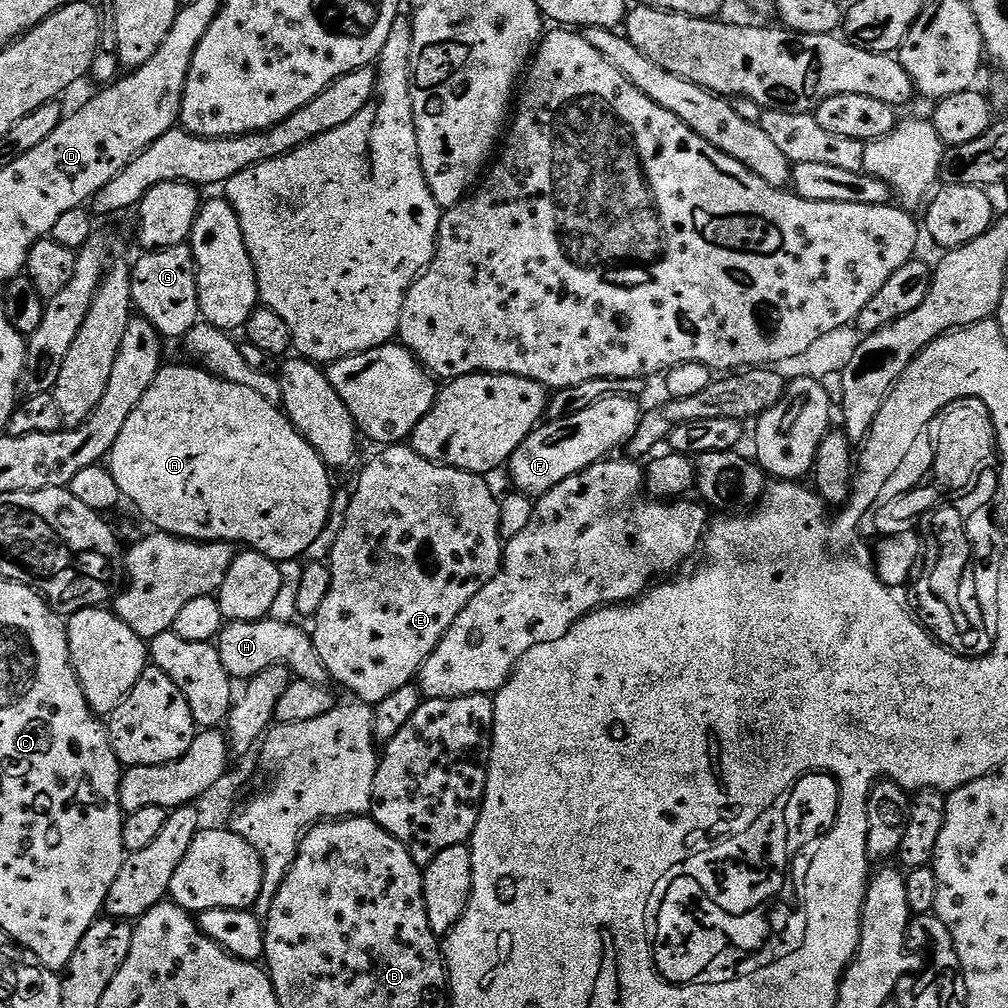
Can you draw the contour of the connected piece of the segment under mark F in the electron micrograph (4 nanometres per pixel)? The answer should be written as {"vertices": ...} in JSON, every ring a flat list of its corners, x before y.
{"vertices":[[613,394,594,402,594,406,582,410,582,414,570,414,537,426,520,443,510,461,515,491,533,498,545,496,558,482,566,482,566,478,586,470,591,464,611,457,615,448,627,445,640,425,642,407,636,400,639,399,628,394]]}

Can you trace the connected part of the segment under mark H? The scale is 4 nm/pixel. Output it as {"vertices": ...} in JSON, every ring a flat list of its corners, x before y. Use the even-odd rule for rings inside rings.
{"vertices":[[272,619,233,621,221,629,218,647,223,665,226,666,228,672,235,679,248,680,270,665,285,664,297,679,320,687,329,685,331,676,318,655,311,635,294,624]]}

